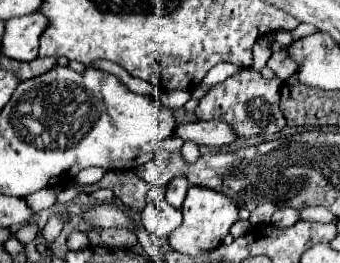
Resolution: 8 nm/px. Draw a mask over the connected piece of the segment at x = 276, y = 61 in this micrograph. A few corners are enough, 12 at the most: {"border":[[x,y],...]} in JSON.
{"border":[[285,50],[273,52],[267,66],[287,80],[295,74],[295,62]]}

